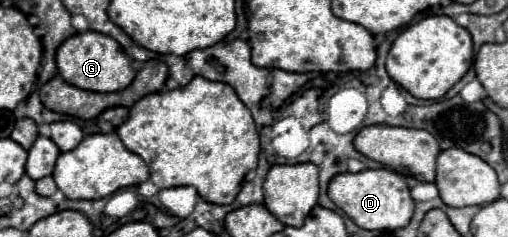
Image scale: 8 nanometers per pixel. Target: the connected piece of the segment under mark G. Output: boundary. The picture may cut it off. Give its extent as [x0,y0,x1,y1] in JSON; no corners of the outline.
[56,31,136,93]

